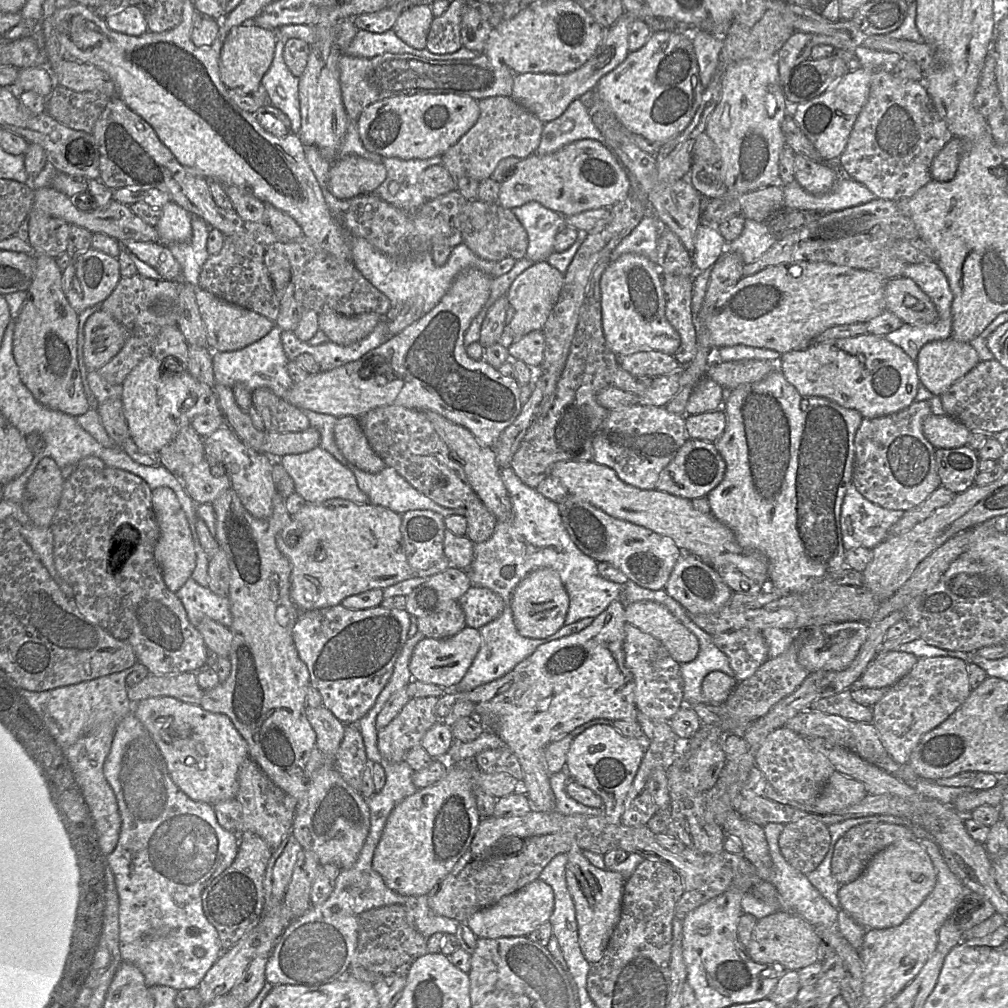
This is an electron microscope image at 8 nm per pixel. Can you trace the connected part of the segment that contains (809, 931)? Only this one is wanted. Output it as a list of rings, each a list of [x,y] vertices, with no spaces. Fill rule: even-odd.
[[[778,910],[756,920],[745,951],[755,963],[779,963],[786,971],[797,971],[818,961],[819,944],[820,939],[810,923],[796,913]]]

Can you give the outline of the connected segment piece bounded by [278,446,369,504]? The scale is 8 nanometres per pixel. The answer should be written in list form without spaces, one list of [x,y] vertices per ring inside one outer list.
[[[320,446],[301,454],[285,455],[278,461],[292,478],[295,492],[306,502],[321,503],[340,498],[359,504],[369,503],[367,495],[360,490],[354,473]]]

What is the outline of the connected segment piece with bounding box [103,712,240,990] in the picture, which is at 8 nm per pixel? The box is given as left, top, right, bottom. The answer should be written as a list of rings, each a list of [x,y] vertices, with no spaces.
[[[133,712],[117,724],[103,772],[115,794],[121,817],[118,842],[107,861],[119,896],[122,959],[143,973],[148,988],[157,985],[177,990],[197,988],[223,952],[218,932],[204,914],[202,891],[232,864],[240,835],[225,830],[218,823],[212,805],[189,798],[172,781],[157,745]]]

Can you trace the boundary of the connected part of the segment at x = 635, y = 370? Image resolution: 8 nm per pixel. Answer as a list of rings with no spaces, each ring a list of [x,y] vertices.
[[[655,350],[619,357],[619,366],[630,374],[648,377],[671,374],[684,367],[673,355]]]

